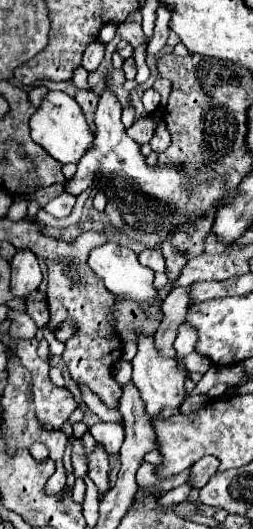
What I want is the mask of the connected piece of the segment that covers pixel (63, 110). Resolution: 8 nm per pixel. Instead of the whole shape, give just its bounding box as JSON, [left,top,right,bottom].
[30,90,92,164]

